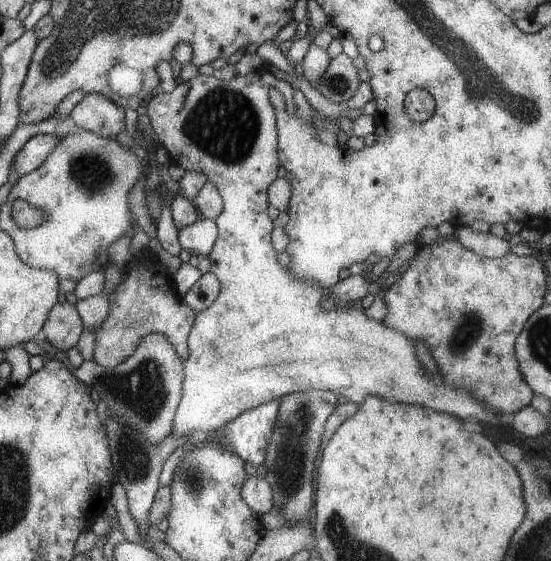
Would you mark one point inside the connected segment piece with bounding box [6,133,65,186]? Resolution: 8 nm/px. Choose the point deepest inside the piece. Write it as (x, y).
(36, 149)

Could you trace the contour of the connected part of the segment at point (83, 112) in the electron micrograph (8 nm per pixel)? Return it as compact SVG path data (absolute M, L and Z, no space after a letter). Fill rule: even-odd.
M97 93L83 94L70 117L75 126L99 137L116 136L124 130L124 110Z

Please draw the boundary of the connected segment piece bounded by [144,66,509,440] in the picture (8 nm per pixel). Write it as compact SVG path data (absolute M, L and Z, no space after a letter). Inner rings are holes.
M264 66L255 69L253 72L249 72L249 74L245 74L245 76L234 75L231 80L216 80L212 75L204 76L199 74L195 76L195 78L191 78L191 80L177 82L171 92L152 93L144 102L151 129L155 132L158 142L168 152L171 163L178 165L184 171L193 171L203 174L208 181L214 186L217 186L222 199L221 213L213 218L217 230L216 240L212 250L208 254L210 272L220 283L220 292L211 306L196 314L192 328L190 329L186 341L189 355L183 360L181 399L175 408L173 420L171 420L171 430L169 430L168 434L173 434L175 438L183 438L183 436L185 436L183 440L205 436L223 427L227 422L230 422L233 418L245 412L245 410L249 410L249 408L254 408L259 404L264 404L271 400L278 400L281 396L285 396L285 394L312 389L331 392L335 394L335 397L343 396L343 398L346 398L354 404L361 404L365 396L373 394L373 396L379 396L379 398L383 398L383 400L387 400L387 402L419 404L419 406L425 406L425 408L431 408L431 410L441 410L441 412L447 412L447 414L455 414L457 418L459 418L459 412L461 412L461 418L471 418L471 420L475 420L475 422L479 422L482 425L503 426L509 424L507 415L493 412L493 410L487 410L487 408L485 408L473 394L469 394L467 390L457 388L457 386L447 386L441 378L439 378L438 381L433 380L433 378L427 380L423 368L419 365L419 363L421 363L419 362L419 357L417 358L417 356L415 356L414 344L405 334L397 332L397 330L389 328L389 326L383 326L381 322L373 321L369 316L368 318L365 317L364 310L357 304L341 304L341 302L337 302L337 300L333 298L333 294L331 294L331 296L327 294L327 292L329 292L327 287L321 286L321 284L317 284L317 282L301 280L301 278L297 278L297 276L289 270L289 266L281 266L281 264L278 263L277 253L273 249L270 240L273 224L269 216L267 216L266 210L269 206L266 189L273 180L276 180L277 170L280 167L276 148L275 112L269 100L269 94L273 89L279 90L283 104L288 106L289 112L295 110L295 104L291 101L293 90L291 94L289 84L275 80ZM323 298L333 298L333 308L331 308L331 310L323 310L323 308L320 308Z

